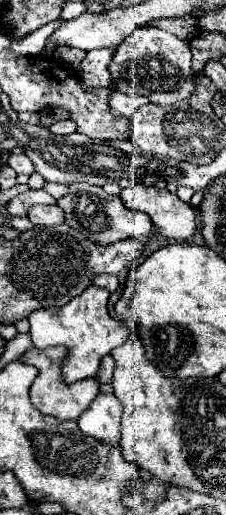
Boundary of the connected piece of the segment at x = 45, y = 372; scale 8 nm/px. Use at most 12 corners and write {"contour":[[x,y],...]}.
{"contour":[[31,347],[19,361],[35,365],[30,388],[43,415],[79,419],[99,381],[67,385],[65,347]]}

